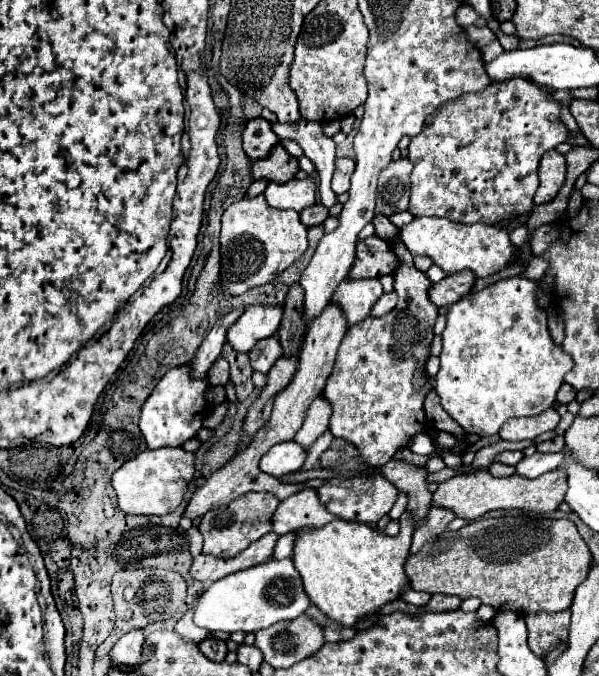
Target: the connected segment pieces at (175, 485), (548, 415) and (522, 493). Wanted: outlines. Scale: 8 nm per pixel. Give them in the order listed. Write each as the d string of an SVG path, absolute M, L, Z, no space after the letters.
M162 447L154 451L144 451L134 459L126 461L114 475L112 487L118 495L118 507L132 515L168 515L172 513L194 477L194 453L180 447Z
M548 409L536 417L520 417L520 419L510 419L504 423L500 429L500 437L506 441L524 441L524 439L534 439L546 431L552 431L560 421L560 415L556 409Z
M554 469L552 473L546 473L536 479L524 479L520 475L510 475L510 477L492 477L486 471L480 473L470 473L470 475L456 475L434 491L432 495L432 505L450 509L456 517L462 519L478 519L488 511L494 509L526 509L526 511L554 511L558 505L564 501L564 471Z

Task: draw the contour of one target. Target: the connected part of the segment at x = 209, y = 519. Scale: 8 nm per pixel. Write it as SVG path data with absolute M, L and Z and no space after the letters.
M248 493L248 495L236 497L226 507L218 507L218 509L208 511L202 517L202 523L198 525L198 529L200 529L202 537L204 537L202 553L214 555L214 557L222 557L222 559L228 559L230 555L238 555L250 543L258 541L262 535L272 531L270 517L272 517L272 511L276 511L276 507L278 507L278 499L274 495L268 495L268 493Z

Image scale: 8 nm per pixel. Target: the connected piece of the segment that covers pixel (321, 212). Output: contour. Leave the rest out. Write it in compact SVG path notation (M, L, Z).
M316 203L316 205L300 211L300 221L302 221L306 227L320 225L320 223L326 221L326 217L328 217L328 209L326 209L322 203Z

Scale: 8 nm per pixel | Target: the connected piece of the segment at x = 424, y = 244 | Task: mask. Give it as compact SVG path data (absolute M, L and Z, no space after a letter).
M414 217L408 225L400 227L400 239L412 255L426 255L436 267L446 275L460 273L464 269L474 273L474 279L482 279L506 269L516 253L516 247L510 243L508 231L498 225L486 223L454 223L446 217Z

